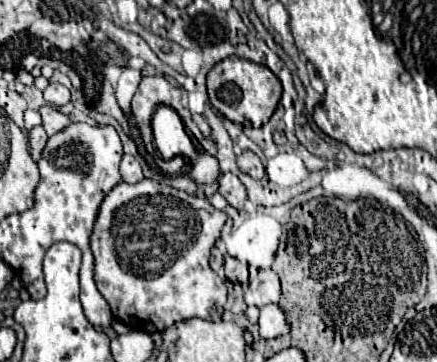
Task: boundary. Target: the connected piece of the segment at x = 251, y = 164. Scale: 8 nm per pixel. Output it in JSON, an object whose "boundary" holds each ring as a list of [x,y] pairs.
{"boundary":[[[244,150],[238,156],[238,168],[244,174],[250,174],[252,178],[262,178],[264,176],[264,164],[262,164],[262,160],[254,152],[250,152],[250,150]]]}

